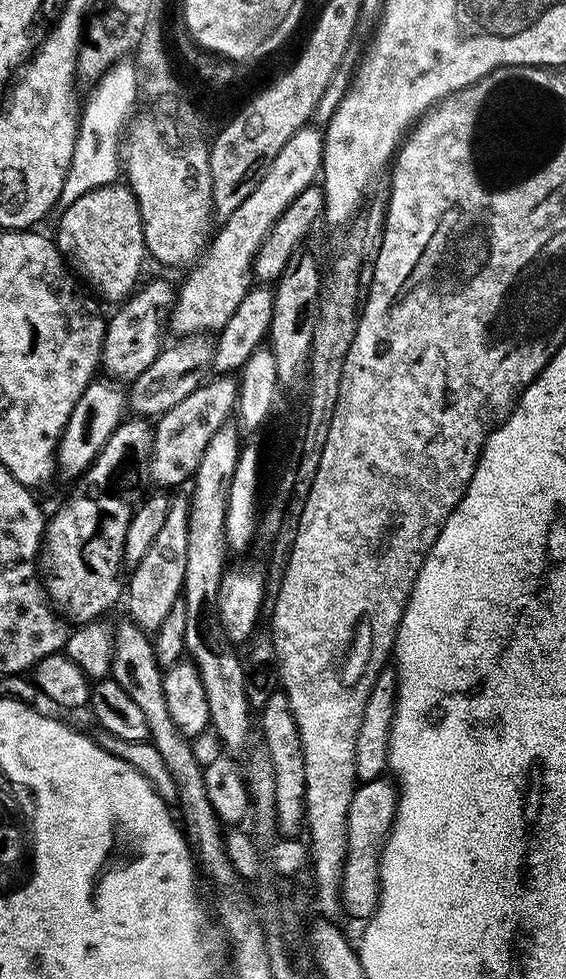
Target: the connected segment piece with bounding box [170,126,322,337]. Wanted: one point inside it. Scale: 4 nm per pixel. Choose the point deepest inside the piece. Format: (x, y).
(215, 284)

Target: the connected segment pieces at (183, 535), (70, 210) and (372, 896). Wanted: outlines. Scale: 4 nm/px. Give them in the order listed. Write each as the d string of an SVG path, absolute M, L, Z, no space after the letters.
M173 495L169 502L169 509L166 512L166 522L159 528L159 533L155 535L154 540L150 543L145 557L131 569L132 577L126 580L126 600L128 596L128 612L132 623L143 629L148 634L155 633L157 628L162 626L166 616L170 612L174 600L182 596L184 591L184 575L186 574L186 546L190 546L188 537L188 510L190 500L187 495Z
M120 182L100 187L65 205L62 211L54 239L65 263L102 297L115 302L127 299L137 287L147 251L141 212L131 188Z
M388 778L363 781L350 798L350 810L346 814L348 853L340 879L340 902L343 911L359 922L371 920L380 901L380 855L396 821L397 799L397 785Z

